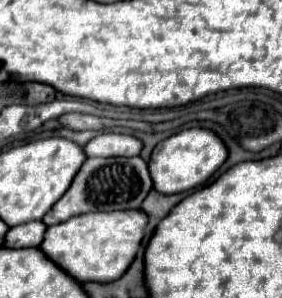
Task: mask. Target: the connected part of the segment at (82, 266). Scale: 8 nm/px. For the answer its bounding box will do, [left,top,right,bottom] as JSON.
[40,209,148,281]

